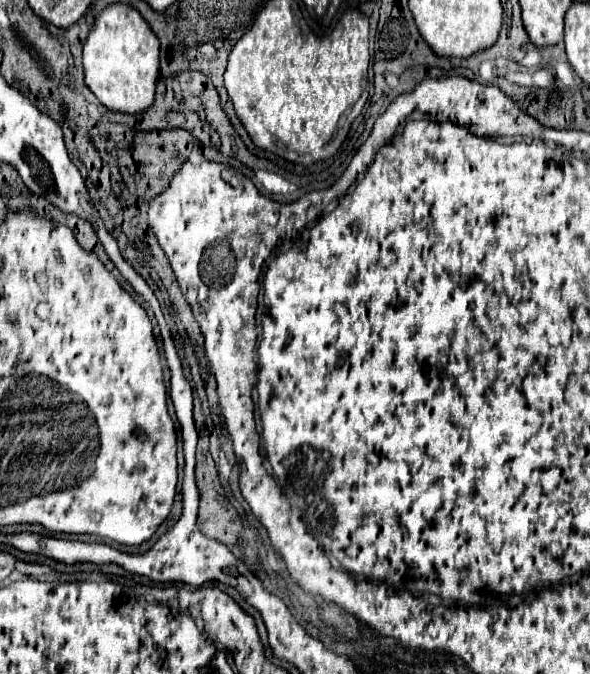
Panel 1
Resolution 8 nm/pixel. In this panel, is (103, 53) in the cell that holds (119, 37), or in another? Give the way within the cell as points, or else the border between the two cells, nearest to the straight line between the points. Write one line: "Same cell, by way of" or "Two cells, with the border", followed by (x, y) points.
Same cell, by way of (112, 46)

